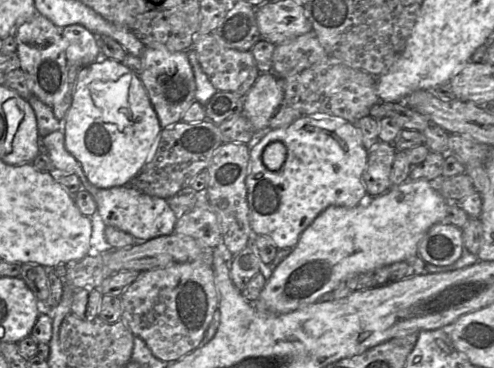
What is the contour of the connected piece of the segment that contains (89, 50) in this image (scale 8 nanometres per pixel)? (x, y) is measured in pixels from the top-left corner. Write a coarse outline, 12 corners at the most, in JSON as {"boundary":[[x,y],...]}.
{"boundary":[[85,26],[61,34],[69,66],[102,57],[98,37]]}

